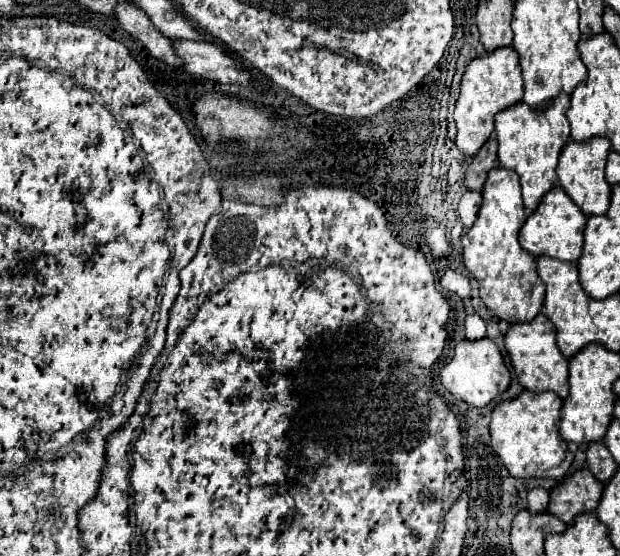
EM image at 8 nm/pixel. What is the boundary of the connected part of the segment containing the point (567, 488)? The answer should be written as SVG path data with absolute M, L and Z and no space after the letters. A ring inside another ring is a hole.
M582 469L570 475L566 483L554 487L548 511L570 525L574 523L576 515L596 511L598 499L602 497L602 487L604 485L588 469Z

